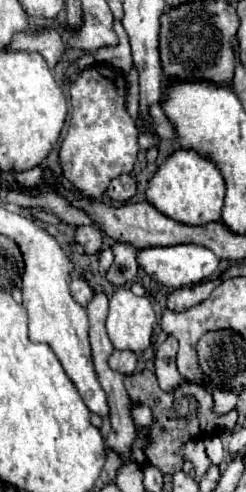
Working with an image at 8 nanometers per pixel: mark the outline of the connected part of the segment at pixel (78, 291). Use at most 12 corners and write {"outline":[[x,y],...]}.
{"outline":[[78,279],[70,281],[70,293],[82,307],[90,303],[92,291],[88,283]]}

